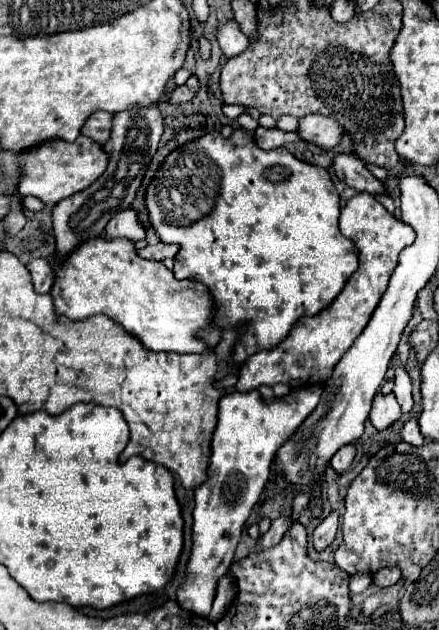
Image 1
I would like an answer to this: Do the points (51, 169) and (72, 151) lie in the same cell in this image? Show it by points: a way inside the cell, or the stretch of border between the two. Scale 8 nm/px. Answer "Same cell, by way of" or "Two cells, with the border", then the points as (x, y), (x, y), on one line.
Same cell, by way of (56, 156)

